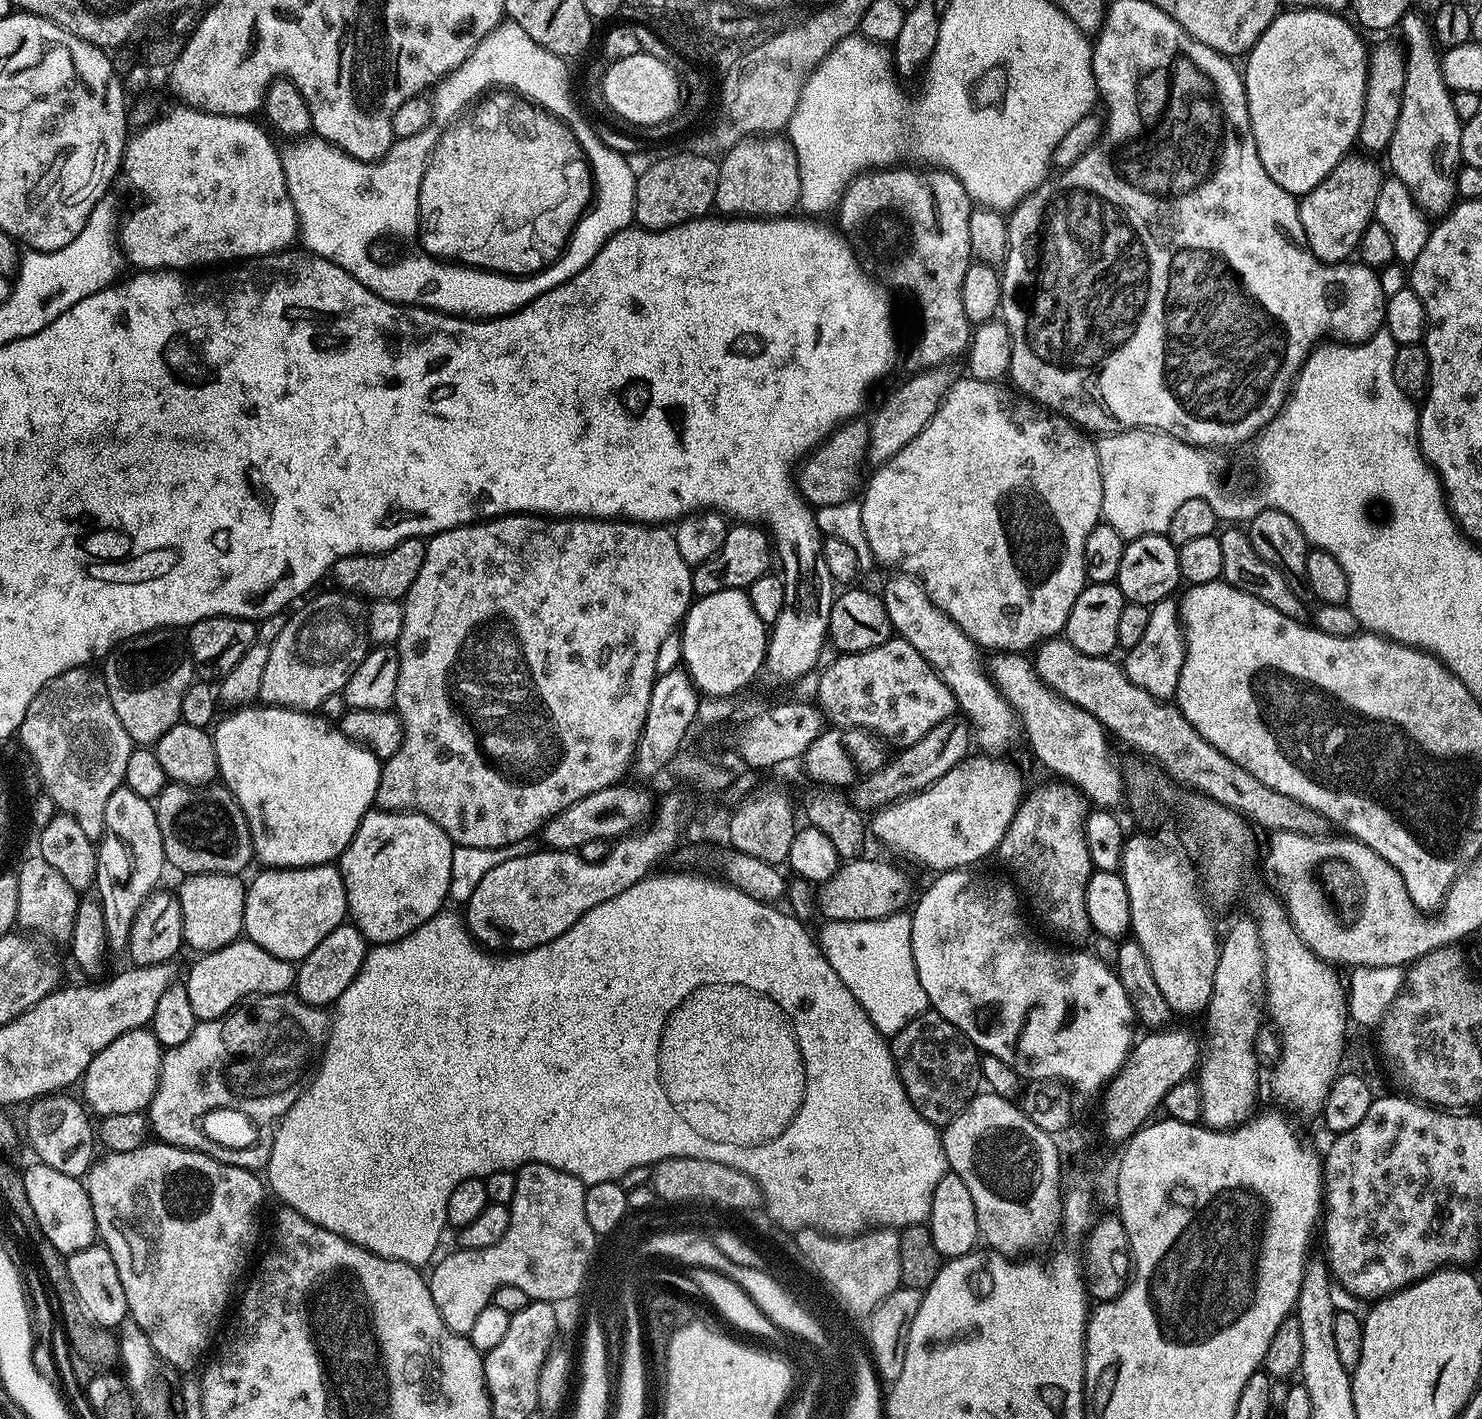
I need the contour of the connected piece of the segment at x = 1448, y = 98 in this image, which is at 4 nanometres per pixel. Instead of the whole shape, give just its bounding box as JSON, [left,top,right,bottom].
[1386,10,1462,214]

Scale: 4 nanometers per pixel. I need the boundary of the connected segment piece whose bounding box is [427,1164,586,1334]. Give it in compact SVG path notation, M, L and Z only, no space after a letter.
M525 1164L516 1172L516 1189L508 1210L510 1226L506 1234L502 1234L502 1238L494 1242L494 1246L486 1246L482 1250L455 1250L456 1252L450 1253L449 1256L441 1255L435 1261L437 1264L432 1276L430 1272L427 1277L434 1306L438 1306L442 1322L446 1322L452 1332L467 1334L470 1326L474 1326L474 1318L478 1318L484 1307L491 1304L492 1295L494 1290L498 1290L498 1286L519 1286L520 1289L526 1290L529 1301L558 1302L558 1294L562 1294L566 1288L568 1274L572 1276L572 1268L568 1268L570 1272L562 1270L560 1258L572 1258L572 1252L582 1252L582 1248L578 1250L578 1224L584 1226L586 1223L585 1187L578 1177L545 1164Z

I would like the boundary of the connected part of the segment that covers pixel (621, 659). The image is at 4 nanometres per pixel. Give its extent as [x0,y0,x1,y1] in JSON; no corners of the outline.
[375,514,694,848]

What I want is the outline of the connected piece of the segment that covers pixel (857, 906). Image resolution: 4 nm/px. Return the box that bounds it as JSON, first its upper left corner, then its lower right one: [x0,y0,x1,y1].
[818,858,912,921]

